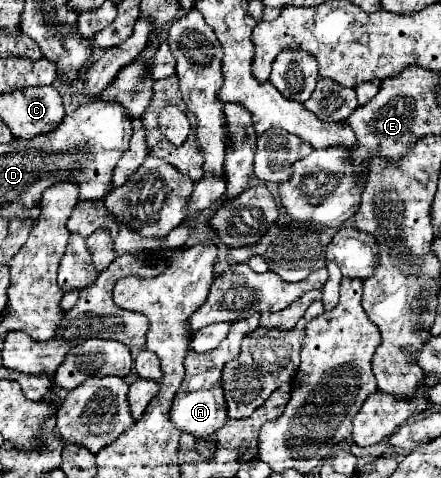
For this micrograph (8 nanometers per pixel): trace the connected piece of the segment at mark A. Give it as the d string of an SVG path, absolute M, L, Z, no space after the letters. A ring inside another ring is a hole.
M259 316L233 322L229 328L229 336L221 342L221 346L217 350L211 350L205 354L197 354L197 352L189 350L189 354L185 358L185 380L183 380L179 392L173 400L173 408L171 408L171 420L181 432L189 432L195 438L203 438L203 436L213 434L215 430L219 430L225 424L227 404L225 404L225 396L223 396L223 388L221 388L221 372L229 360L239 356L241 340L247 334L251 334L257 326L259 326Z

